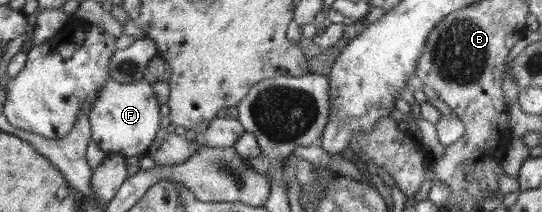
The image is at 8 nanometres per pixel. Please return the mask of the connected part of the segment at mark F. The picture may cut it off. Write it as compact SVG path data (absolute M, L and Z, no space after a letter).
M110 78L100 88L98 99L89 112L92 140L99 150L104 153L121 153L125 158L147 155L147 148L164 125L155 96L152 84L144 78L128 84Z

